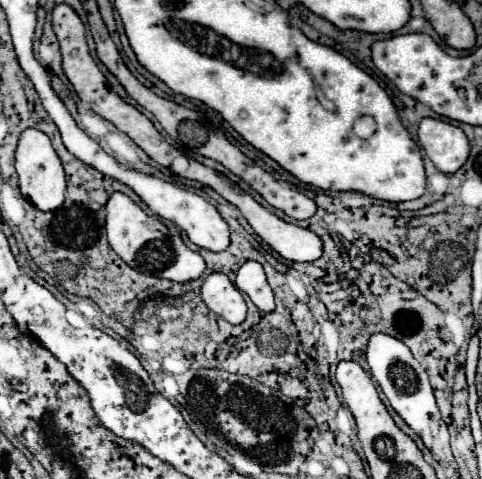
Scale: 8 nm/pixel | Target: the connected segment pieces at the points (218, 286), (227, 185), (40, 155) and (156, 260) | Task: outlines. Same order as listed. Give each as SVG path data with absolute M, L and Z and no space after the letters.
M212 273L202 285L202 301L210 311L220 315L232 325L238 325L246 317L246 303L242 293L224 273Z
M188 159L188 165L186 169L178 171L180 177L186 177L186 179L194 179L194 181L200 181L208 187L212 187L218 195L222 195L226 201L230 201L232 205L236 205L240 209L240 213L246 217L246 221L252 225L252 229L276 251L280 253L286 261L298 261L298 263L310 263L310 261L316 261L320 255L322 255L322 241L308 229L302 229L302 227L296 227L292 223L286 223L282 221L280 217L276 217L274 213L270 213L266 207L262 207L252 195L244 193L236 183L232 183L230 179L226 179L224 175L218 175L216 171L208 169L206 165L194 161L194 159Z
M26 129L20 135L16 147L16 173L18 173L20 193L28 201L32 201L32 205L36 205L40 211L54 211L64 203L64 191L66 191L64 169L56 151L50 145L50 139L42 131Z
M114 193L106 203L106 231L108 231L108 243L118 253L118 257L126 265L144 275L186 283L198 279L206 269L204 259L196 251L188 249L184 241L178 235L172 235L160 219L146 215L124 193Z

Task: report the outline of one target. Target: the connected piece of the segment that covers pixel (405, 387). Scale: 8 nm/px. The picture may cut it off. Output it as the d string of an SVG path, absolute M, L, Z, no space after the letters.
M376 333L370 337L368 341L368 365L370 365L370 373L372 377L378 381L380 389L384 391L388 403L392 405L392 409L406 421L406 425L420 435L424 447L430 449L432 457L438 463L444 463L452 457L450 451L450 435L448 435L448 427L440 417L430 381L426 371L422 369L422 365L414 359L414 355L410 353L410 349L400 341L400 339L392 339L390 335L384 333Z

